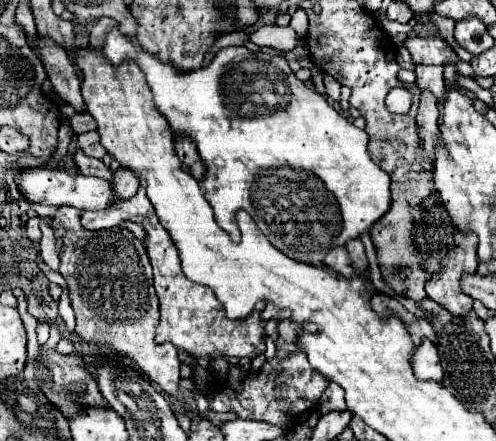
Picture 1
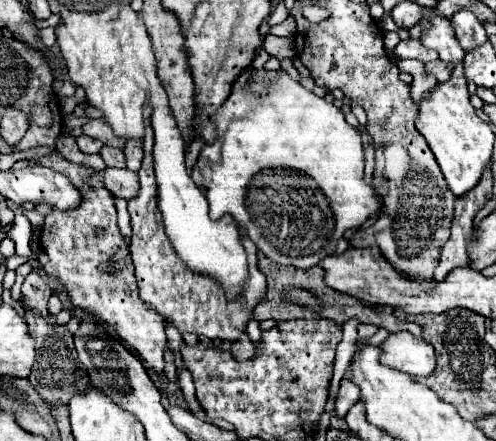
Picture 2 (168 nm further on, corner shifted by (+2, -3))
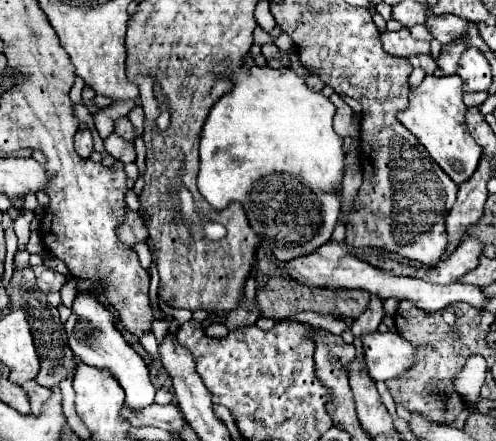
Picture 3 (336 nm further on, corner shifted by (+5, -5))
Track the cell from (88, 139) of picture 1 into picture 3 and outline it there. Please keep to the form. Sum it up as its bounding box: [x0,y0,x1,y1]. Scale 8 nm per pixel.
[75,130,93,158]

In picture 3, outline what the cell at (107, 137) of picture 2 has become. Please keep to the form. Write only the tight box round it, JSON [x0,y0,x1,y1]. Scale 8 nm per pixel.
[105,134,137,164]

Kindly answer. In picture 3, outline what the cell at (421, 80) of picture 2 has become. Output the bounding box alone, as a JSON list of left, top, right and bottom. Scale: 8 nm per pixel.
[409,54,437,74]

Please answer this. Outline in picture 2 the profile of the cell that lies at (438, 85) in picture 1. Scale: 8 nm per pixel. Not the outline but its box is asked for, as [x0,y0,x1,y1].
[426,60,450,82]

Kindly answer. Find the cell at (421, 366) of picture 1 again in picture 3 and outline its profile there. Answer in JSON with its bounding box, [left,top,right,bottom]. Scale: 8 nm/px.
[361,332,415,382]

